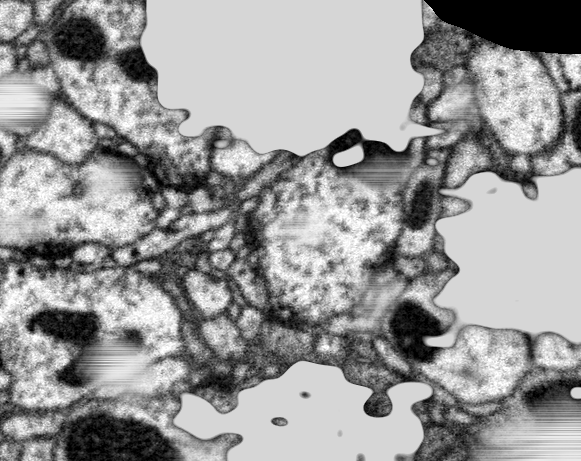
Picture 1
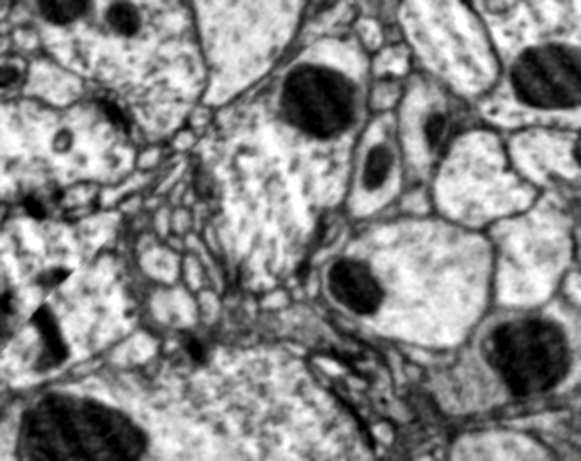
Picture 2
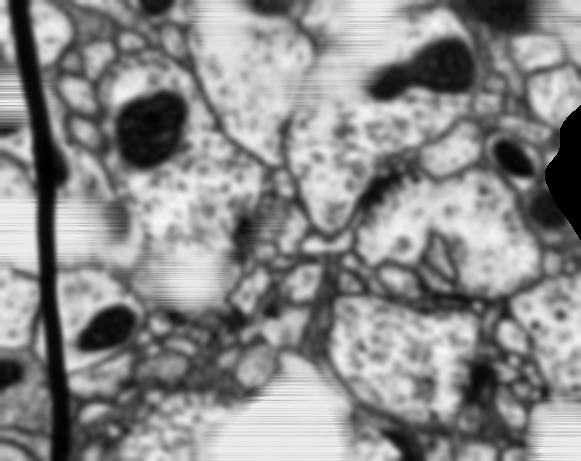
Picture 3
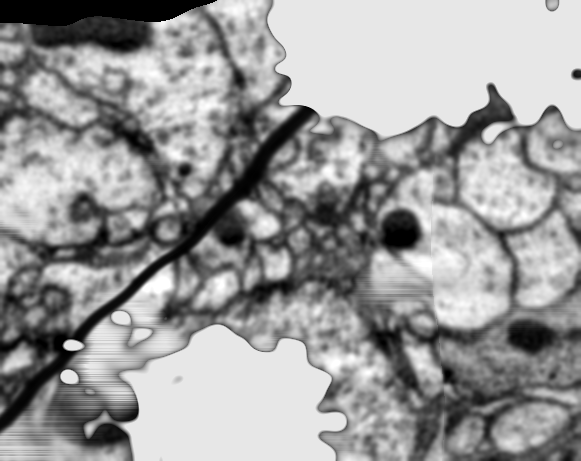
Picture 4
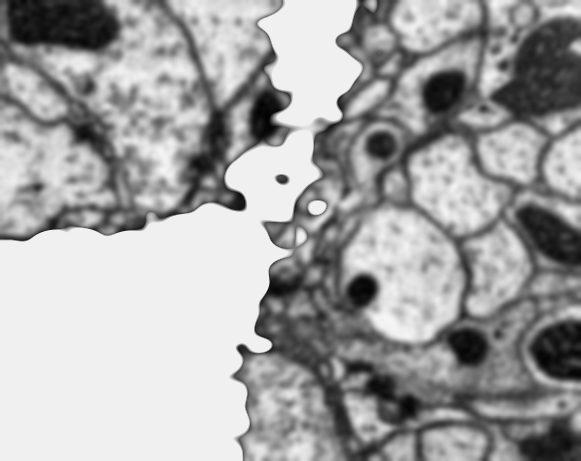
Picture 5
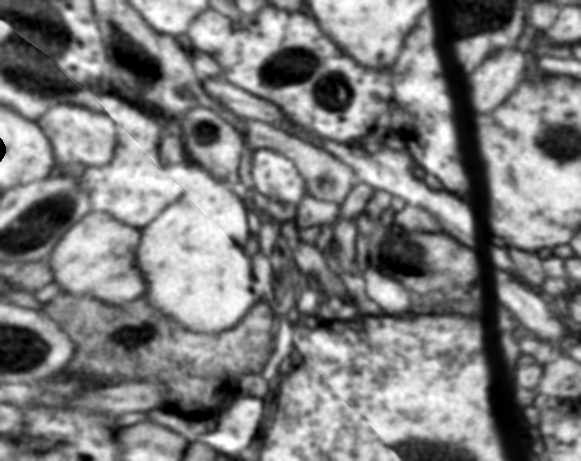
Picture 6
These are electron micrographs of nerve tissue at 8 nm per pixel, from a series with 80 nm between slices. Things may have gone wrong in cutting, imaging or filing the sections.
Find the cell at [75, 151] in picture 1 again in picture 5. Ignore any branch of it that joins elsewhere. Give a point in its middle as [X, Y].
[19, 83]

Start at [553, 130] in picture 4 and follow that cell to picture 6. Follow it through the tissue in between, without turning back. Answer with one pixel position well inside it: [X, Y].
[78, 135]

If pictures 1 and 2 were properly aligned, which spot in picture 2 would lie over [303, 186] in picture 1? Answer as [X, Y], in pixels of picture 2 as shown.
[253, 144]

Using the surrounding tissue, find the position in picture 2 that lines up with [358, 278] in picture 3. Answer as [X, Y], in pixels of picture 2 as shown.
[122, 196]

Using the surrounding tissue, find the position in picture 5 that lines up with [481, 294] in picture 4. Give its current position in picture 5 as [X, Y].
[441, 310]

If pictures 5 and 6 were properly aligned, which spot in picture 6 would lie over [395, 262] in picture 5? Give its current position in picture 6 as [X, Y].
[217, 247]

